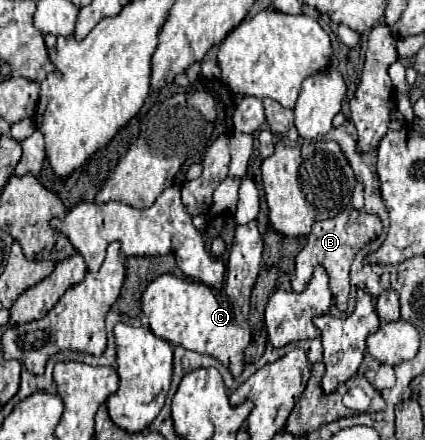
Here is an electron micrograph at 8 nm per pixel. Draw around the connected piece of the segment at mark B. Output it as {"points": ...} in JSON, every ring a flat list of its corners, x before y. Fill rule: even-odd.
{"points":[[342,211,334,219,320,221,320,223,316,221,308,235,306,247,296,257,296,279,292,279,292,289,296,293,302,293,312,279,312,271,318,265,322,265,330,277,330,289,332,289,338,311,346,311,348,293,350,293,350,281,348,281,350,265,352,265,356,253,360,249,364,249,370,241,374,241,380,231,382,231,380,219,376,215,368,215,368,213,360,213,360,211]]}

